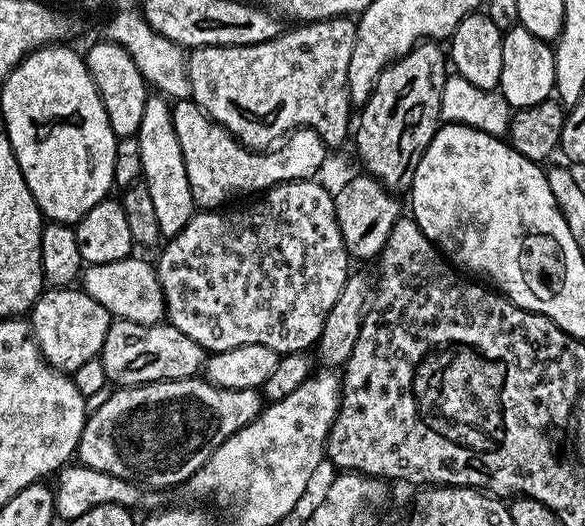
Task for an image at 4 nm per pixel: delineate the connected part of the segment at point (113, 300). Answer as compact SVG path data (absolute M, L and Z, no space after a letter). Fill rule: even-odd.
M137 255L124 259L116 259L116 263L96 263L86 265L82 270L80 288L104 311L108 311L111 318L119 321L131 321L141 325L157 325L166 317L166 300L158 282L158 270L153 264L141 261Z

